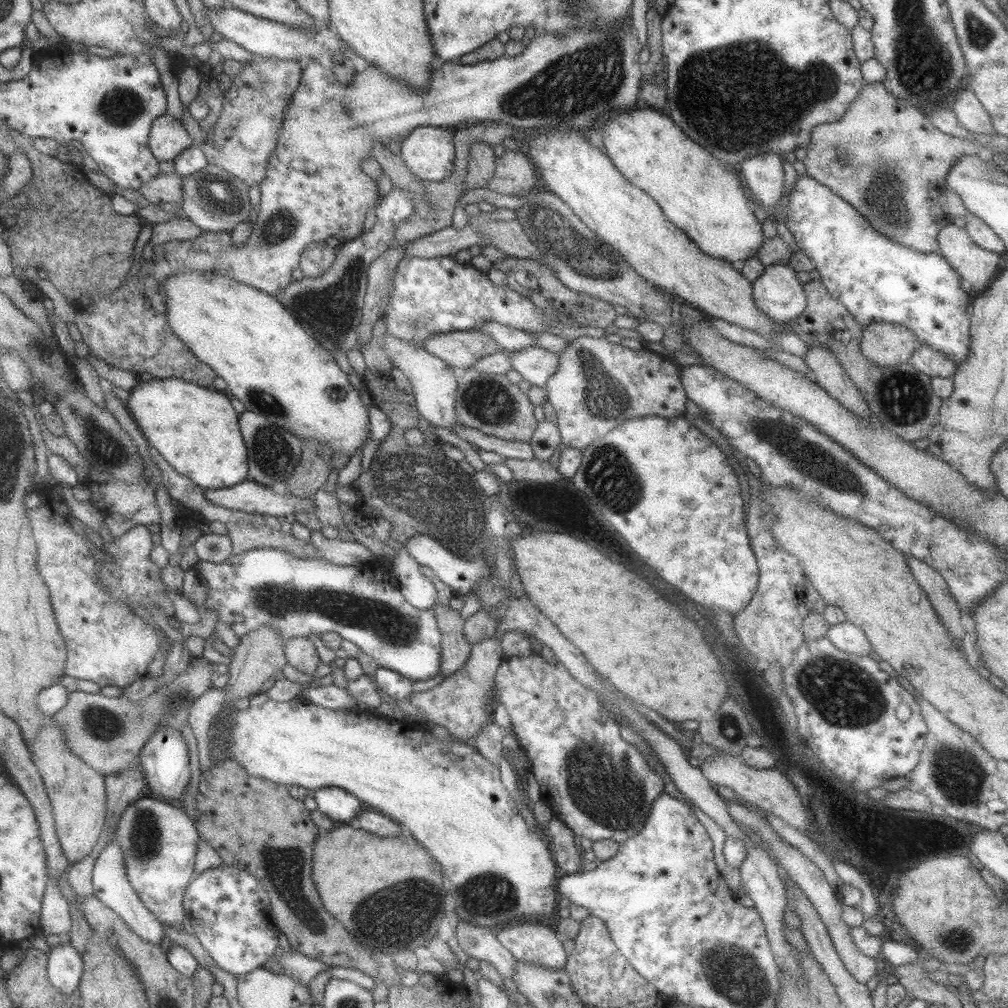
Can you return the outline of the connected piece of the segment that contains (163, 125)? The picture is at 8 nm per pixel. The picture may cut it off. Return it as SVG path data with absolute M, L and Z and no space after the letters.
M166 113L153 119L148 148L155 160L173 162L177 154L189 147L193 147L193 141L177 119Z

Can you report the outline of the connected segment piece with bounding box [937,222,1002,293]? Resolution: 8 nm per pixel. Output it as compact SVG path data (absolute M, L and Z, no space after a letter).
M952 222L939 229L938 254L957 271L966 291L975 293L989 286L996 276L1002 254L989 252L976 246L964 228Z

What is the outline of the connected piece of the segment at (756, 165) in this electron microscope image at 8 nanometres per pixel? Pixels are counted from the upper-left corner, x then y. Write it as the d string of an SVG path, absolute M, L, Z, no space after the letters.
M761 152L744 159L735 168L751 196L772 214L782 195L785 174L783 161L784 156L776 152Z

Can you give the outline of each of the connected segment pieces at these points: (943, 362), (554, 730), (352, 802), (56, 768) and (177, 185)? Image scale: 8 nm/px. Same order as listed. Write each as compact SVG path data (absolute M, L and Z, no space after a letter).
M918 344L911 353L908 362L917 372L929 377L948 378L954 374L957 368L956 364L948 356L935 352L926 344Z
M533 654L525 657L511 656L501 660L501 664L495 671L493 692L496 702L502 704L507 715L509 715L512 734L516 736L519 748L524 751L526 758L531 761L528 770L534 774L534 779L539 785L539 800L551 809L553 816L565 824L574 836L577 836L577 838L585 836L592 842L611 839L620 843L627 840L627 838L635 836L640 831L640 828L643 828L648 812L651 810L651 803L658 802L664 798L664 793L662 792L663 781L647 766L639 751L632 744L627 744L619 736L619 724L617 724L616 718L612 718L612 712L605 712L605 708L601 708L601 702L597 702L599 698L593 691L588 690L580 682L577 682L561 663L556 662L555 665L551 665L541 656Z
M318 788L313 791L312 796L319 812L339 822L353 820L353 816L365 807L356 796L345 792L342 788Z
M47 720L32 741L31 760L42 778L54 818L59 846L69 866L79 863L98 844L106 817L104 776L87 766L67 747L57 725Z
M173 171L171 173L155 176L151 181L141 185L139 193L149 203L167 202L180 208L182 206L181 176Z

